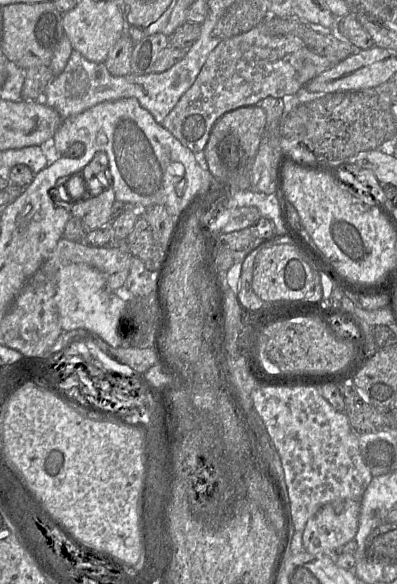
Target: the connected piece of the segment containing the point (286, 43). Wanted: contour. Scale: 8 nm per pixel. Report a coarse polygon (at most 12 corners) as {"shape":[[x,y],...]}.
{"shape":[[258,24],[222,40],[162,126],[194,154],[224,114],[340,61]]}

